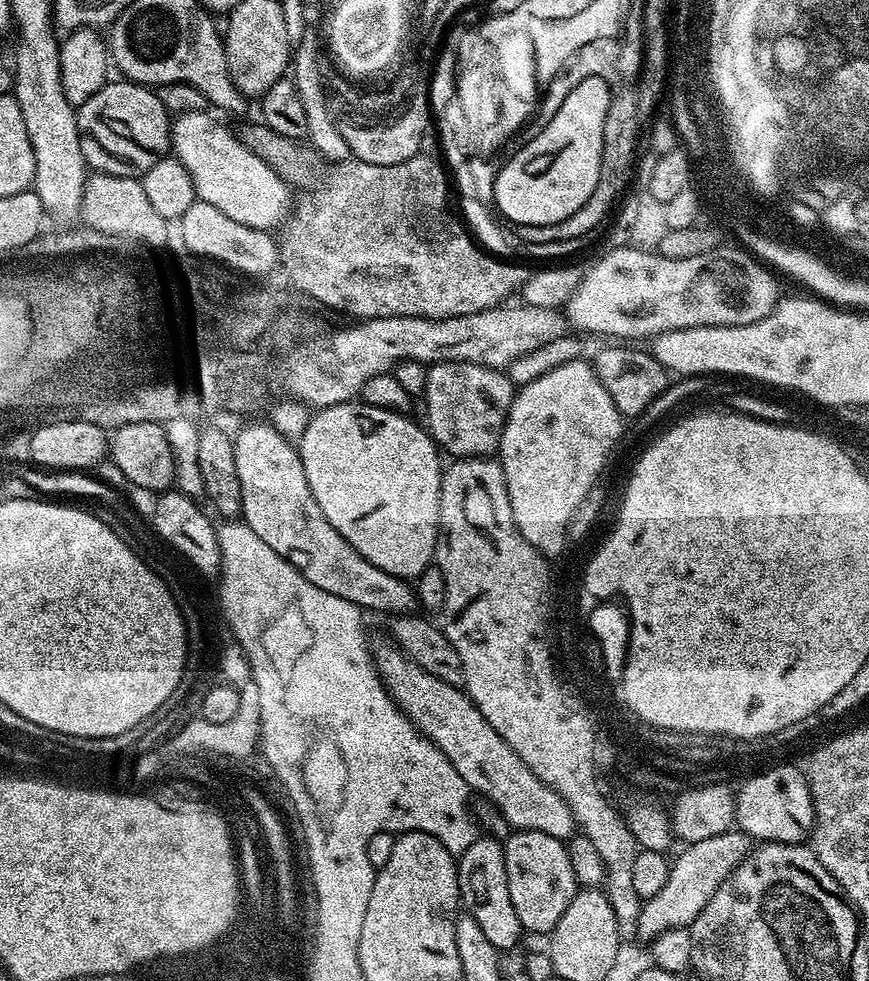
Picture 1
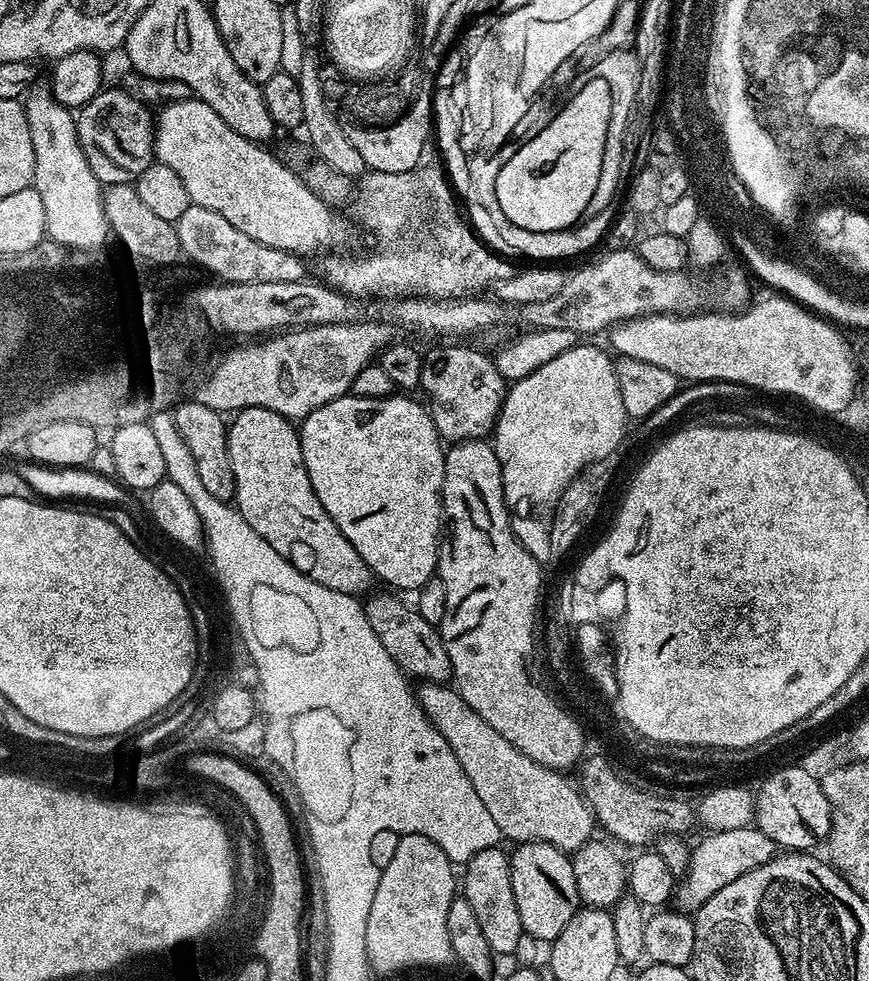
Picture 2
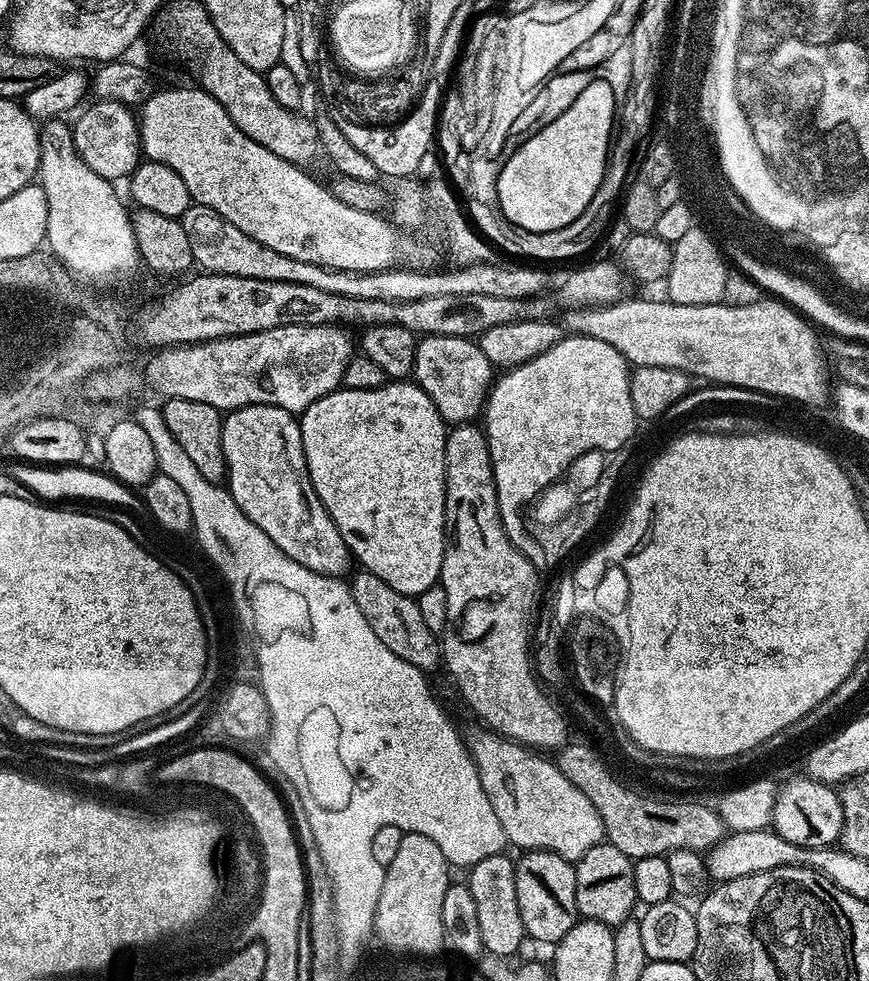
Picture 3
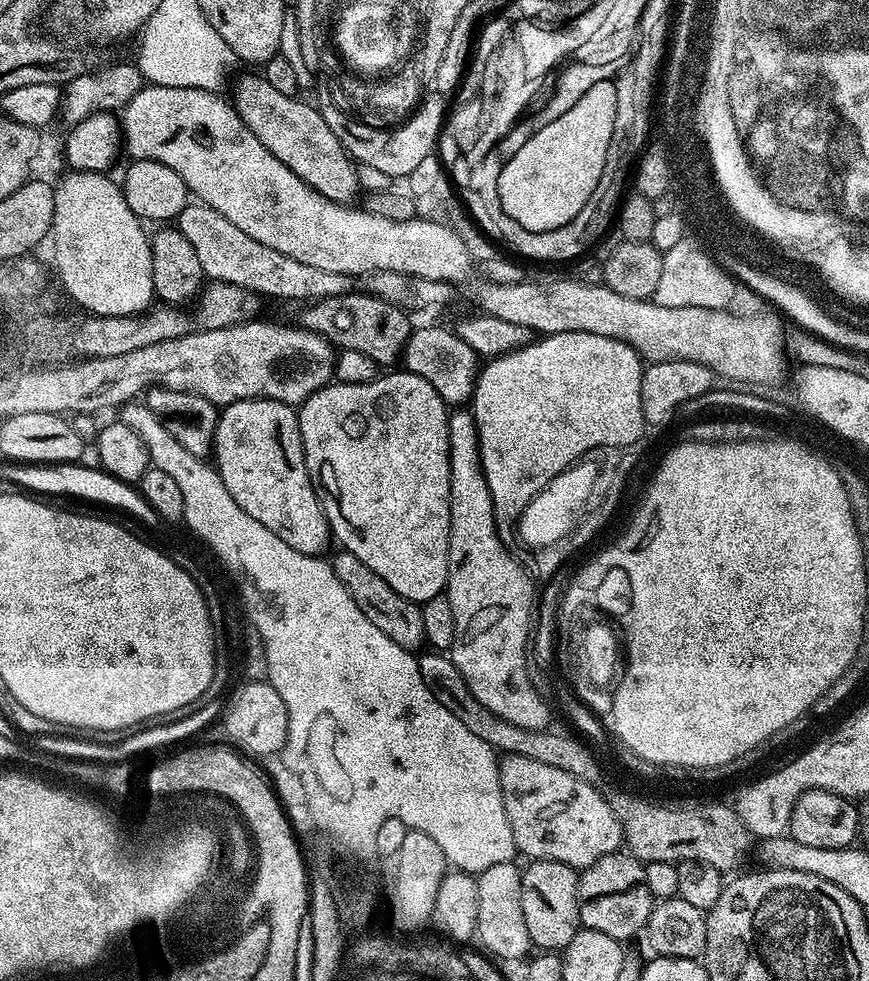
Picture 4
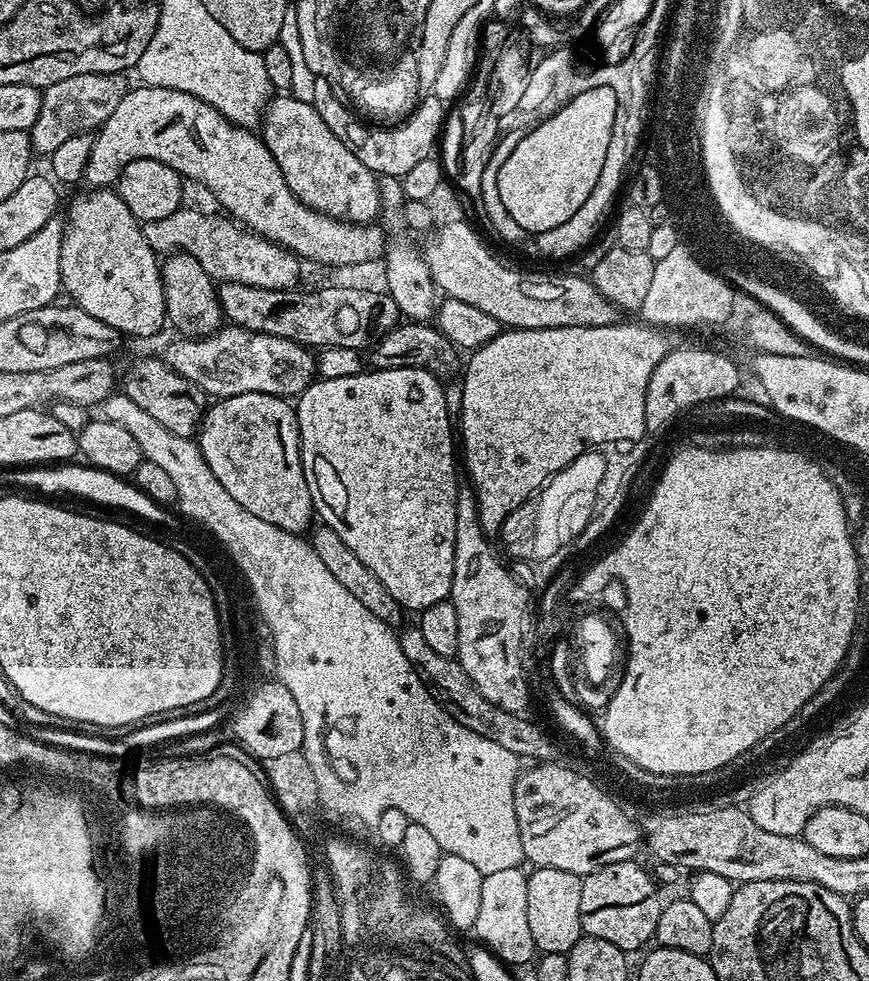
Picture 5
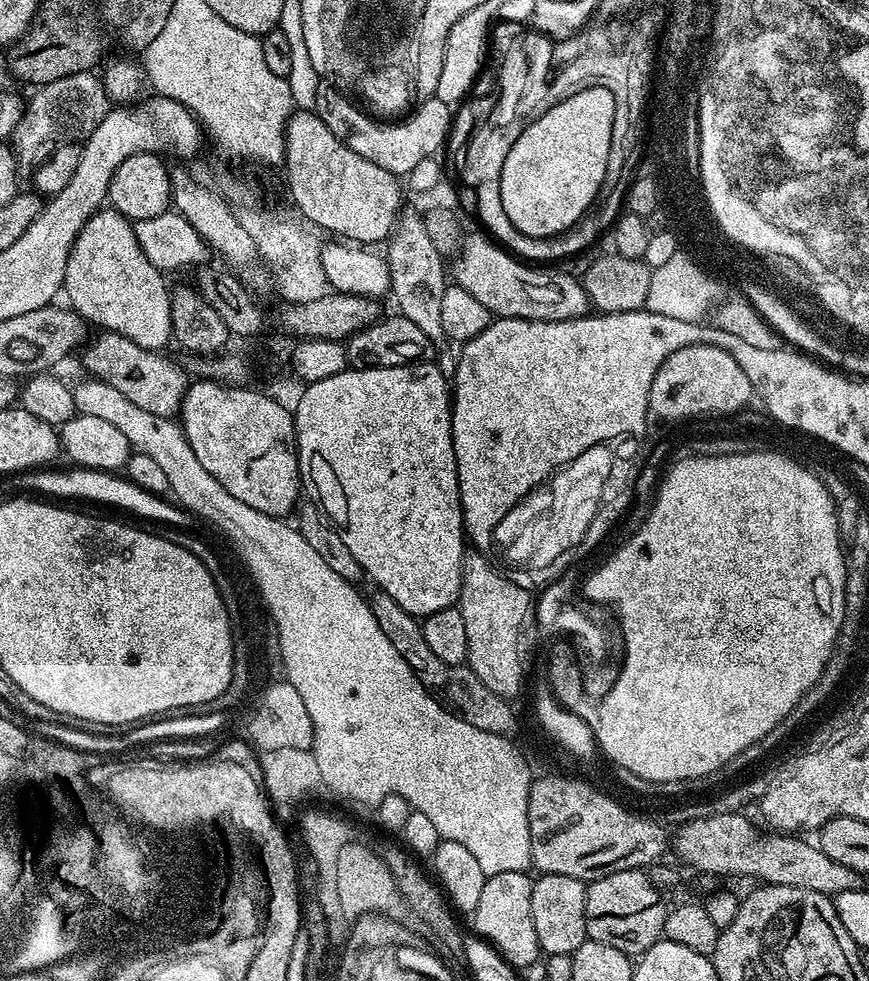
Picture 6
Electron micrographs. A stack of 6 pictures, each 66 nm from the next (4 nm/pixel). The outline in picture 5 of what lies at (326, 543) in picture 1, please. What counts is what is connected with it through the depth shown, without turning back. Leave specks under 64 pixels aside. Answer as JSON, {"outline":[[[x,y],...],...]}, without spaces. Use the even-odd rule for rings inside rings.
{"outline":[[[255,392],[217,399],[204,413],[198,443],[200,452],[206,458],[206,466],[210,466],[214,478],[226,486],[230,498],[234,498],[238,506],[250,510],[250,514],[262,518],[262,522],[270,522],[270,526],[278,526],[287,532],[304,534],[313,527],[312,495],[300,461],[300,431],[296,425],[296,409],[285,397]]]}

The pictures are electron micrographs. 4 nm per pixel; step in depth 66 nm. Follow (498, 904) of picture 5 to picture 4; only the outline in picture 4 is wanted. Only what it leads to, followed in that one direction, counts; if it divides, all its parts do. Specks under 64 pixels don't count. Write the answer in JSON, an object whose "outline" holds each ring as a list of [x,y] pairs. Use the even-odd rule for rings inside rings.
{"outline":[[[509,862],[490,866],[490,870],[476,876],[478,882],[476,935],[479,943],[484,943],[482,948],[485,953],[493,957],[501,956],[504,960],[523,961],[533,951],[534,945],[530,938],[530,930],[526,930],[526,918],[522,918],[521,869],[515,868],[514,865],[515,863]]]}

